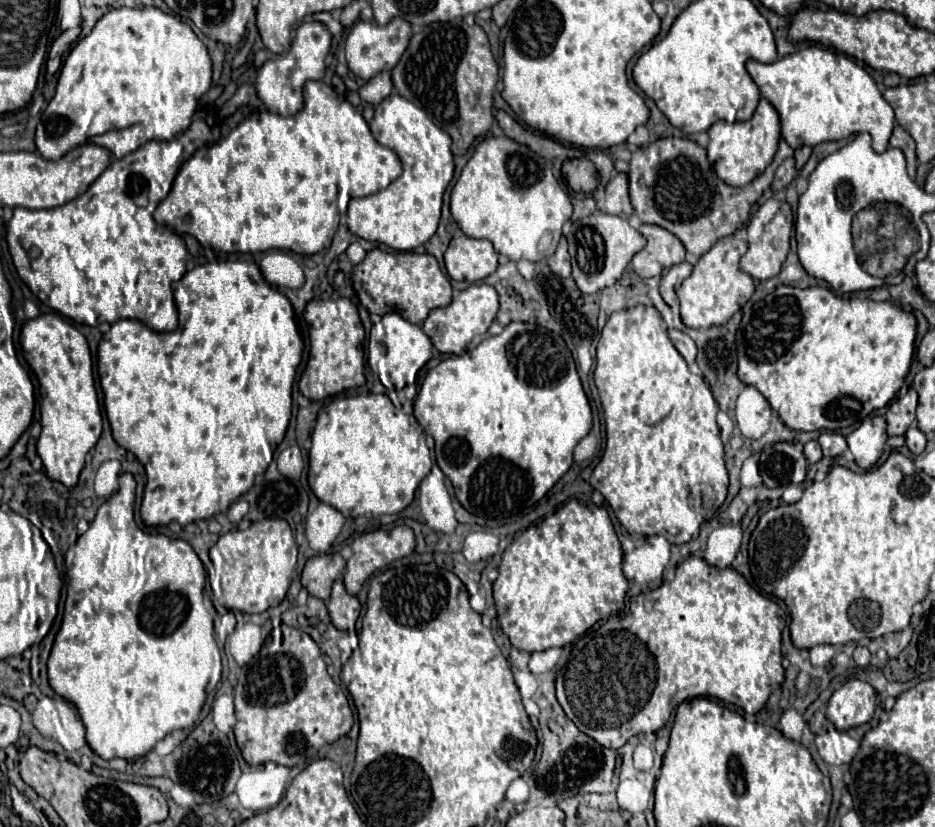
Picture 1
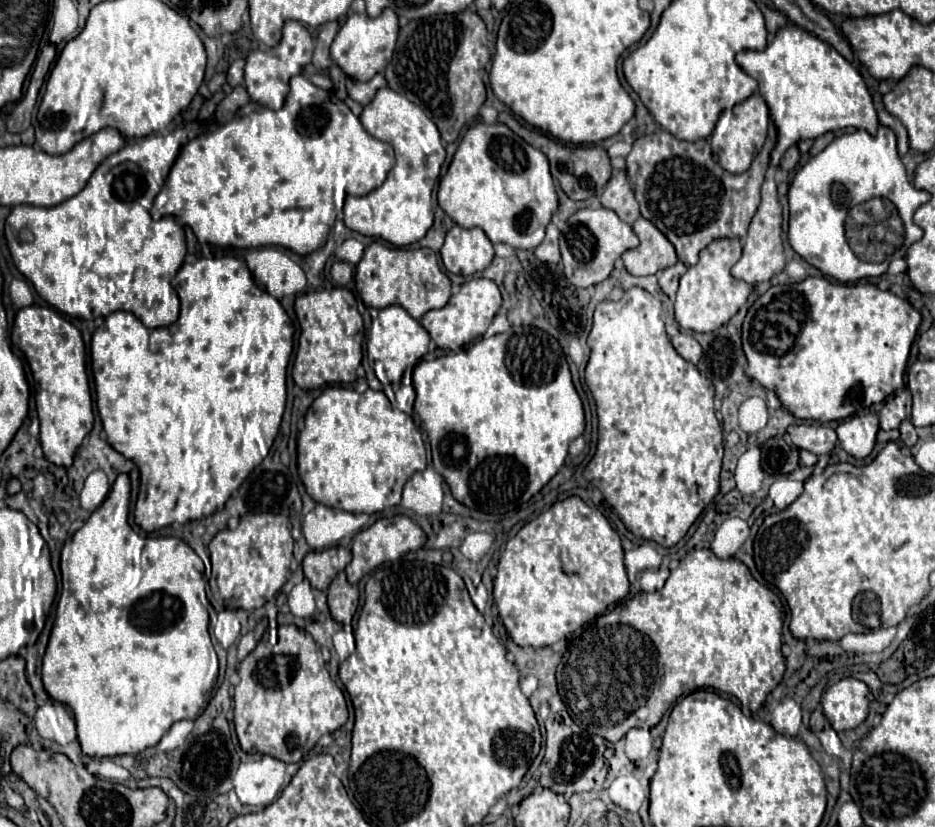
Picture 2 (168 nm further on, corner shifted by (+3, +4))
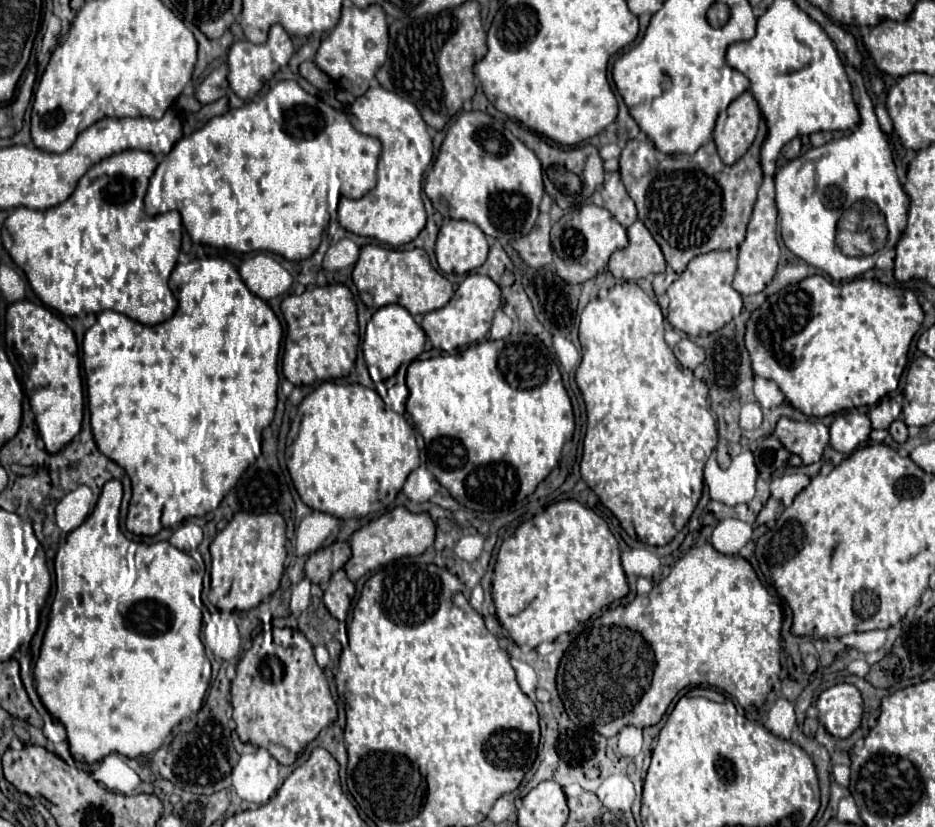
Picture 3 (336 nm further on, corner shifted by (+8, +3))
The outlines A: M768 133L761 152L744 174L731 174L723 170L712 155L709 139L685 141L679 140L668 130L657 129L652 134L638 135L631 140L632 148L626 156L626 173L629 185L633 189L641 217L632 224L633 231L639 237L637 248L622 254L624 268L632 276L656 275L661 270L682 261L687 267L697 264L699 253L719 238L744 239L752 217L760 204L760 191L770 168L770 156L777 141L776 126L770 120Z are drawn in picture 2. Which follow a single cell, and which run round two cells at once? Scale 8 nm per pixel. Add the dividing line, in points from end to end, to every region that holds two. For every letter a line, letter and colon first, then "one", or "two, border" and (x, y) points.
A: two, border (641, 217), (648, 219), (674, 246), (678, 260)

